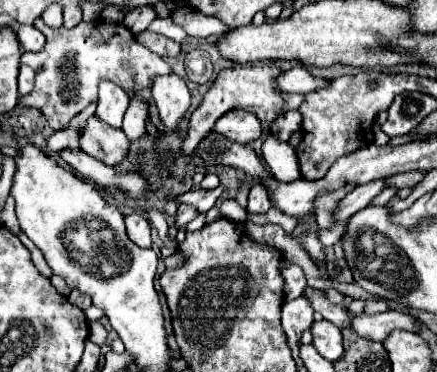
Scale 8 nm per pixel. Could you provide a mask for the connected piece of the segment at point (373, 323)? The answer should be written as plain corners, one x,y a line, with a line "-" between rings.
346,308
346,314
350,318
350,330
354,330
358,336
374,342
382,342
392,330
414,330
414,318
396,310
388,310
382,314
350,314

